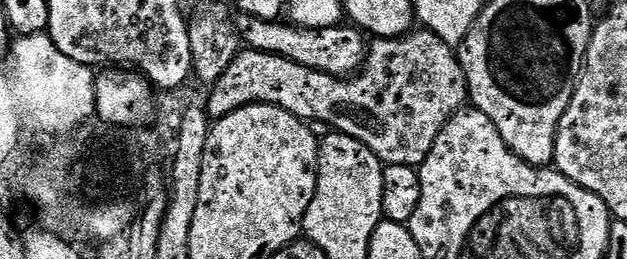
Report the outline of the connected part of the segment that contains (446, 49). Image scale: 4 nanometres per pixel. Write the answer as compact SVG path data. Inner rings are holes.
M413 30L409 32L407 36L395 36L389 40L383 38L373 39L368 49L368 59L364 61L364 67L351 78L331 76L325 72L310 70L310 66L298 66L298 62L290 62L286 58L275 56L269 52L241 50L234 60L230 62L229 68L218 78L215 84L211 85L209 92L212 92L210 94L207 93L206 96L209 117L219 118L226 116L242 106L250 106L251 104L273 104L282 110L286 110L290 114L294 114L299 120L305 122L317 120L320 124L329 124L329 129L341 132L350 138L354 138L358 142L362 142L380 159L381 164L385 166L397 164L398 166L410 166L411 168L416 168L424 163L424 159L430 154L430 150L434 150L434 142L438 142L438 134L442 134L442 130L448 125L453 114L465 107L470 100L466 74L460 65L457 49L453 47L453 45L442 42L442 38L438 38L433 32L427 30Z

